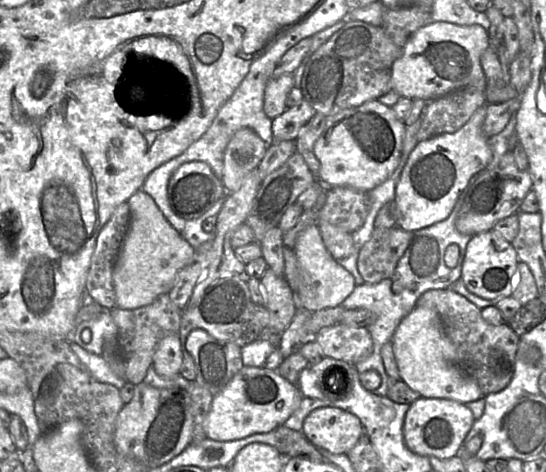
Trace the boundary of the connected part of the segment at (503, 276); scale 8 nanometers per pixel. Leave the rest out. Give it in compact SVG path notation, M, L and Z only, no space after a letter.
M493 230L475 234L469 240L464 254L461 276L466 288L488 300L497 300L512 294L519 262L513 245Z

